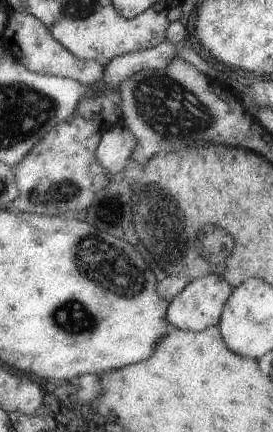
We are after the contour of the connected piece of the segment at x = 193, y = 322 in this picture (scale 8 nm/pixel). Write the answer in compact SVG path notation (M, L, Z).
M215 274L189 282L167 306L165 321L180 330L200 332L216 326L232 287Z

